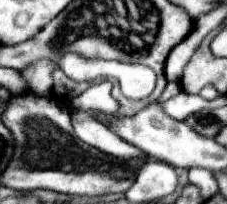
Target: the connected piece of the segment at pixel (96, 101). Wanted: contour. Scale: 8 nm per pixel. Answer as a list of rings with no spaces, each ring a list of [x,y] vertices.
[[[94,83],[90,85],[82,95],[74,97],[68,101],[68,107],[72,111],[90,111],[90,109],[100,109],[106,113],[118,113],[120,105],[112,97],[112,83]]]

